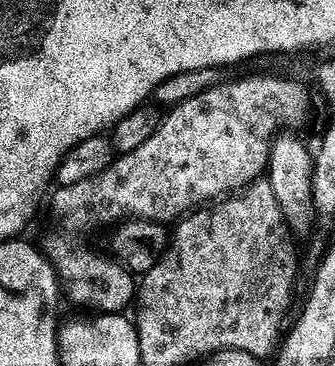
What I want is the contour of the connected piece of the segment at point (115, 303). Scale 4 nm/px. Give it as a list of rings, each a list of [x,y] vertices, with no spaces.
[[[274,74],[252,76],[239,84],[220,84],[216,88],[200,90],[194,97],[173,105],[165,113],[152,138],[136,146],[136,150],[121,153],[105,171],[89,176],[84,182],[64,184],[53,189],[54,197],[53,192],[49,197],[50,229],[43,234],[40,248],[61,281],[60,288],[65,299],[67,296],[82,308],[94,308],[90,310],[98,314],[121,313],[135,299],[136,280],[130,269],[109,255],[101,256],[90,249],[90,235],[97,228],[109,229],[119,222],[130,220],[153,220],[169,225],[211,202],[241,193],[261,177],[258,176],[261,172],[263,175],[267,171],[270,147],[280,130],[303,127],[298,120],[286,120],[286,112],[282,112],[282,104],[278,104],[278,88],[274,88],[277,77]]]

